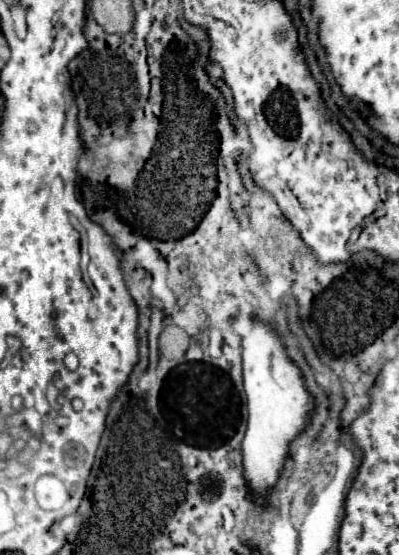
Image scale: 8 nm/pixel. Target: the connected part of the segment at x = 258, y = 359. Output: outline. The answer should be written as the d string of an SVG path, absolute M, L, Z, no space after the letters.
M254 319L250 333L242 341L244 359L244 390L248 417L246 437L242 441L244 455L244 479L260 503L264 503L264 491L270 489L286 461L290 441L306 427L308 413L312 409L310 395L304 387L300 369L286 357L286 351L270 325L262 325Z

